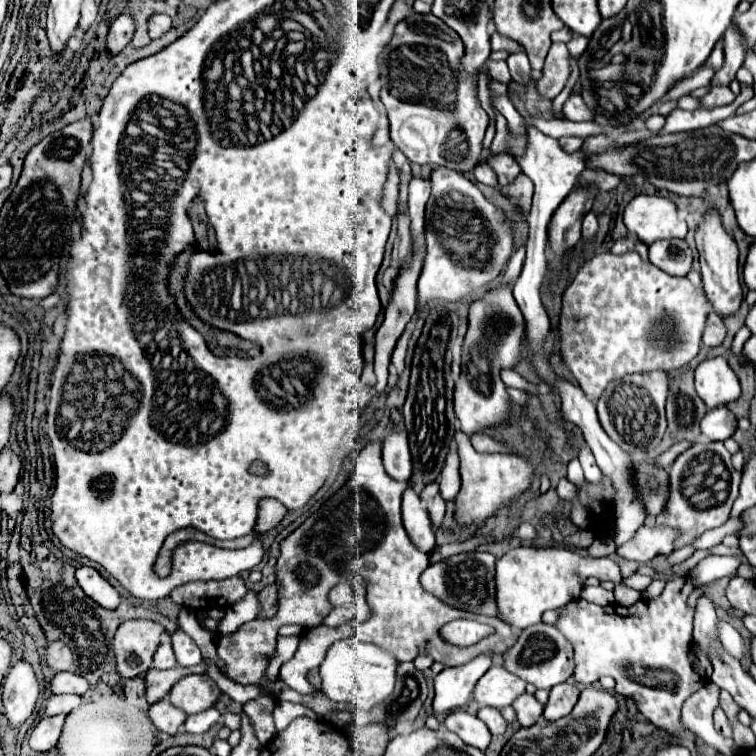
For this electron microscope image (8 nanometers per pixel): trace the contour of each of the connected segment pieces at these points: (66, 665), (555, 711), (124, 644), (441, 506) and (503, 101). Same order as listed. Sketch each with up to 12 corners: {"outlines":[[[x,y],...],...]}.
{"outlines":[[[61,641],[47,645],[45,663],[53,671],[69,671],[73,655]],[[565,683],[549,691],[543,717],[547,721],[569,715],[579,699],[579,687]],[[125,621],[113,639],[115,671],[145,675],[165,629]],[[431,483],[421,491],[435,529],[443,523],[445,501],[439,495],[439,483]],[[495,95],[493,107],[513,133],[525,133],[521,115],[507,95]]]}

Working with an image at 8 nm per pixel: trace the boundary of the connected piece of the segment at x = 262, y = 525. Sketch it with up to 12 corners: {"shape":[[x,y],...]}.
{"shape":[[277,499],[261,501],[259,533],[265,535],[287,513]]}

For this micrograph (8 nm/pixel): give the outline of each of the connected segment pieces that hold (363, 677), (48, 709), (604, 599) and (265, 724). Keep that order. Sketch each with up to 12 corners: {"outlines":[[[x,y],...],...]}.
{"outlines":[[[355,637],[319,667],[331,701],[369,711],[393,693],[397,659]],[[51,695],[45,715],[67,715],[81,705],[79,695]],[[585,585],[581,599],[595,605],[611,605],[613,591]],[[261,695],[243,705],[261,745],[277,735],[277,699]]]}

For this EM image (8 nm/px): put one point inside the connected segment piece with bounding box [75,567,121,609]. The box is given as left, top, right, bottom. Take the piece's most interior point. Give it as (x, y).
(93, 585)

